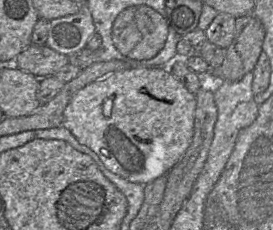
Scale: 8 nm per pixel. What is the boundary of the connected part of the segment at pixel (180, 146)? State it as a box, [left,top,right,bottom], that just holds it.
[62,67,195,184]

